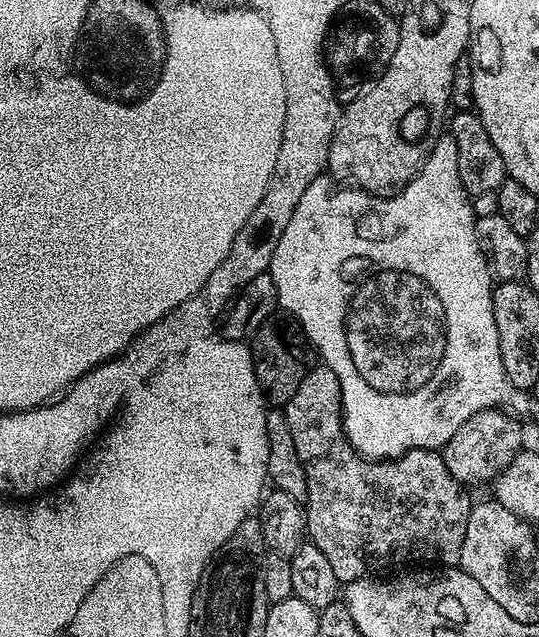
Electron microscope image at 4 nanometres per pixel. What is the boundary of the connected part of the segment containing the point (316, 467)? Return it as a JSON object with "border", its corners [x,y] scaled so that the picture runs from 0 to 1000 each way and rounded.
{"border":[[[603,576],[577,578],[564,589],[557,608],[549,608],[549,620],[534,626],[527,639],[534,658],[534,677],[542,677],[542,695],[549,695],[549,714],[557,714],[564,746],[568,747],[568,785],[564,788],[564,810],[568,815],[568,837],[573,848],[594,865],[601,865],[601,878],[609,878],[609,890],[623,896],[623,909],[631,915],[666,912],[672,906],[688,904],[690,896],[709,896],[714,887],[746,887],[759,874],[785,874],[790,884],[818,884],[827,890],[848,889],[853,882],[853,865],[861,859],[861,834],[868,834],[868,808],[876,797],[876,786],[863,780],[859,763],[831,739],[818,710],[801,705],[766,705],[742,719],[712,724],[688,724],[664,716],[649,694],[642,689],[642,678],[635,675],[635,622],[631,620],[631,601],[623,589]]]}

